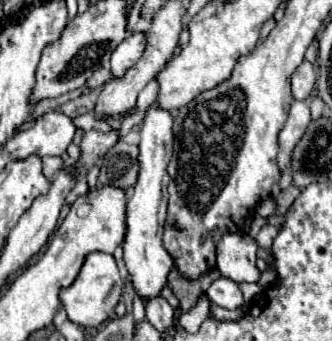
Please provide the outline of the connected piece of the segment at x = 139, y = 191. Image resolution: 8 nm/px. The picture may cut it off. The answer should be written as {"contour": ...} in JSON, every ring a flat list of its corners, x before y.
{"contour":[[151,107,143,119,141,127,141,143,139,143,139,179,133,187,133,195,127,195,127,233,123,241,125,249,125,265,133,279,133,285,139,293,139,297,155,297,161,293,163,285,167,283,167,275,173,267,171,255,163,247,163,223,167,213,167,165,173,157,173,117,169,111]]}

